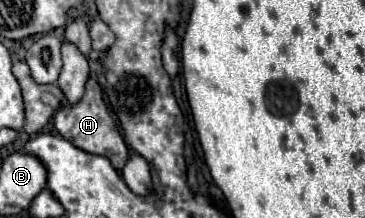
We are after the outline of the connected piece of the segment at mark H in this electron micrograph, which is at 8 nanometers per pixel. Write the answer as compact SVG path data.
M89 77L87 85L85 85L85 95L79 103L75 105L69 105L65 103L57 113L55 113L55 119L53 119L53 125L55 129L59 131L59 135L63 135L67 141L71 141L75 147L87 151L87 153L95 153L95 155L103 155L103 157L109 157L111 165L121 171L129 159L129 151L127 151L127 145L117 129L117 123L113 121L107 105L103 107L103 91L101 87L97 85L95 79Z

